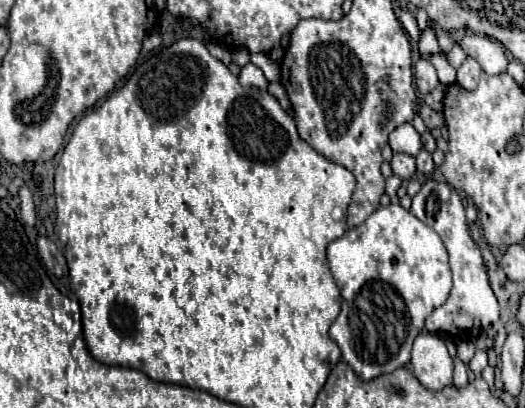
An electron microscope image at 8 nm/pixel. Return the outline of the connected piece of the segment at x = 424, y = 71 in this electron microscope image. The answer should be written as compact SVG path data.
M420 59L414 67L414 79L416 79L416 85L418 85L418 91L422 95L428 95L440 81L438 81L438 75L436 75L436 69L432 63Z

